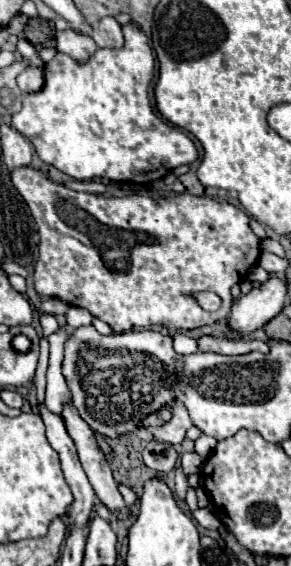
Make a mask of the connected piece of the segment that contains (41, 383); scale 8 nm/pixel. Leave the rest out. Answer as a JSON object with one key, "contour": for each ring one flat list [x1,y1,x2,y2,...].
{"contour":[[48,340,40,342,40,364,36,368,36,404,44,402,44,386,46,386,46,368,48,368]]}

